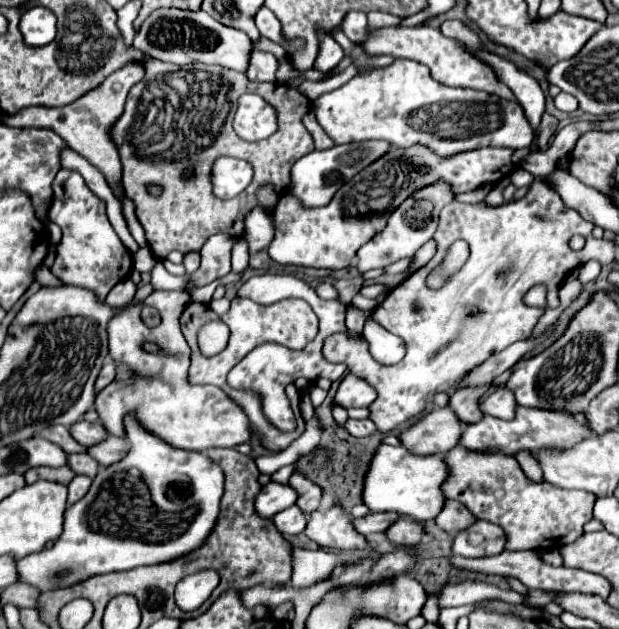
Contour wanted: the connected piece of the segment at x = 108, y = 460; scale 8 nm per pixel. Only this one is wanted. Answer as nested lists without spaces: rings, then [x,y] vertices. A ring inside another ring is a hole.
[[[106,437],[102,443],[88,449],[88,453],[102,465],[108,467],[112,463],[122,461],[122,457],[128,453],[128,441],[124,437]]]

